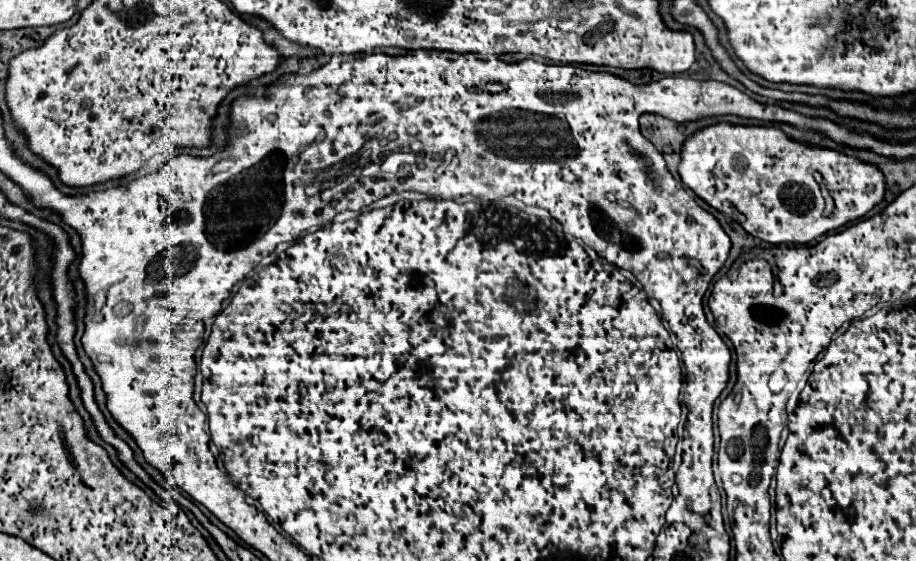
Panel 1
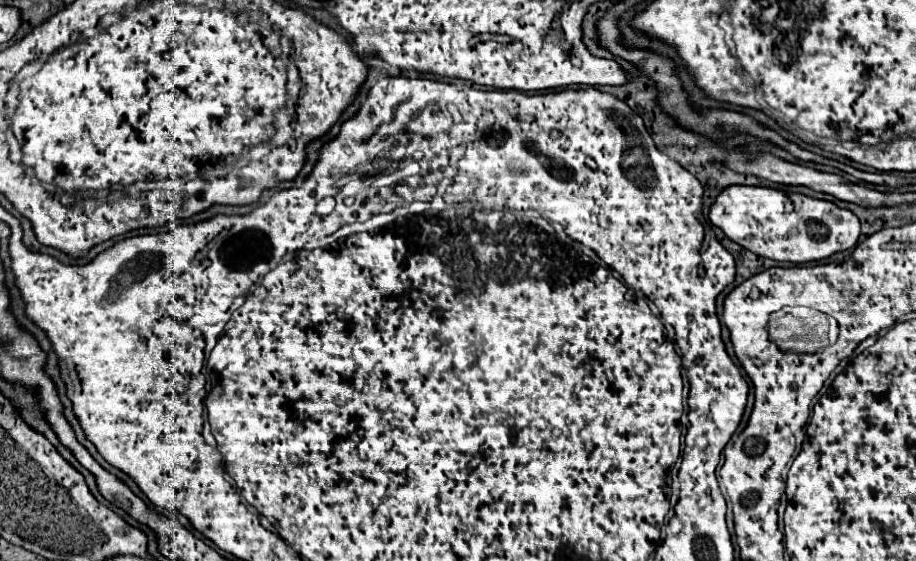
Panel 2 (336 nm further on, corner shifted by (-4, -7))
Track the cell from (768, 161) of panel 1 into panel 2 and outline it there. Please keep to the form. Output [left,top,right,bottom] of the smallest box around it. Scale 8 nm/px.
[710,187,860,263]

